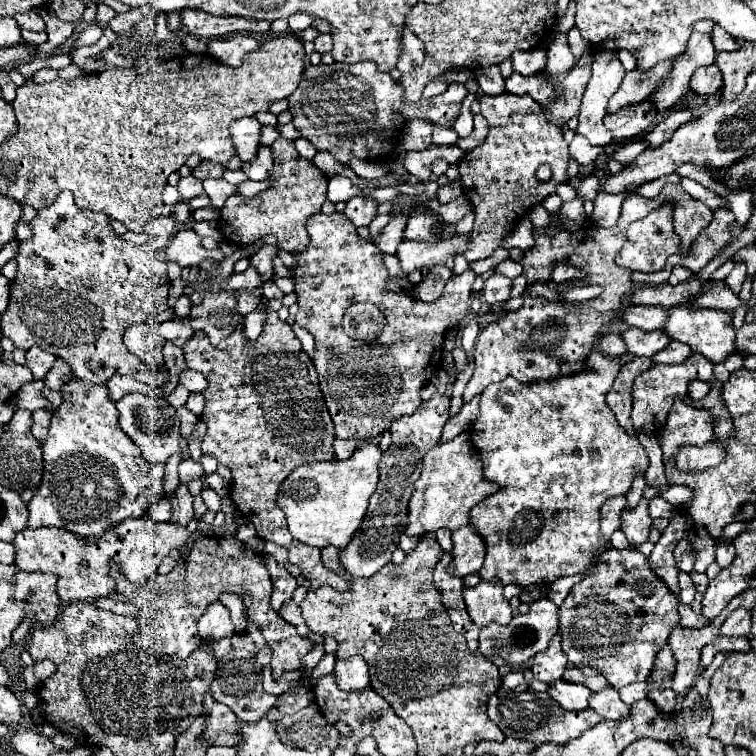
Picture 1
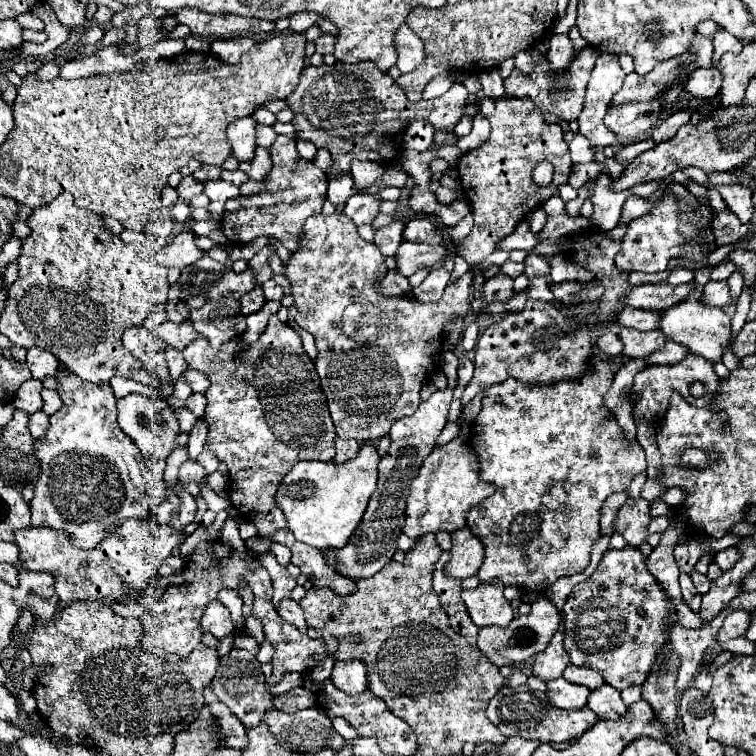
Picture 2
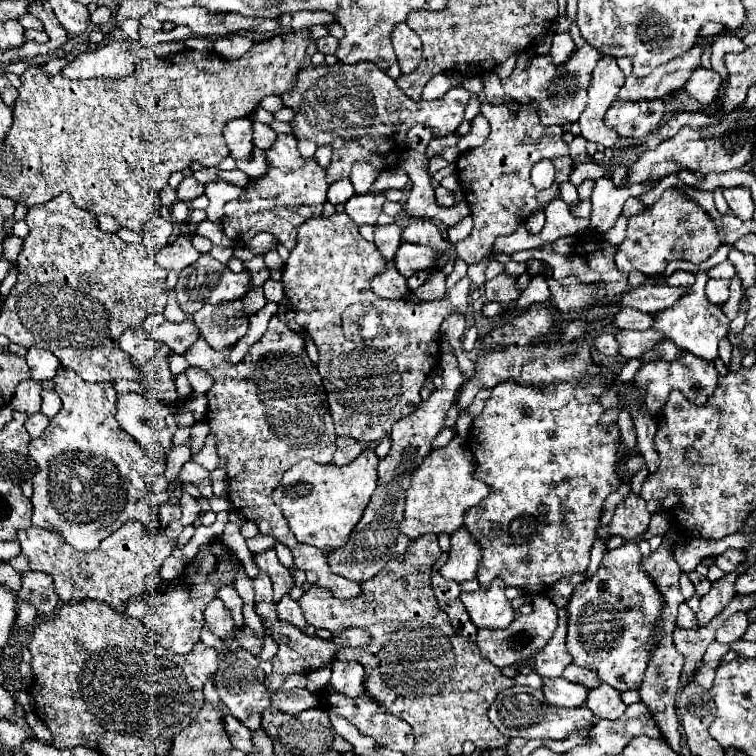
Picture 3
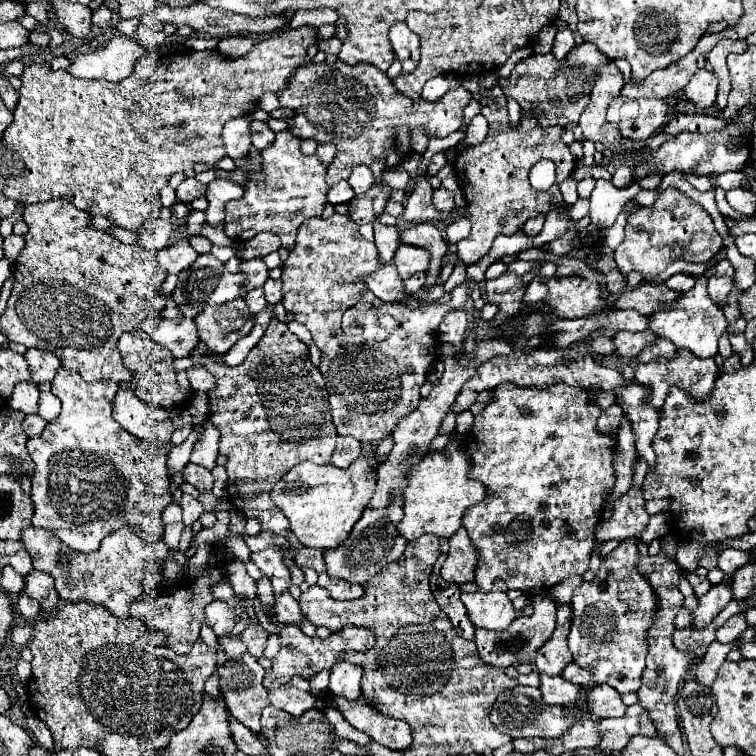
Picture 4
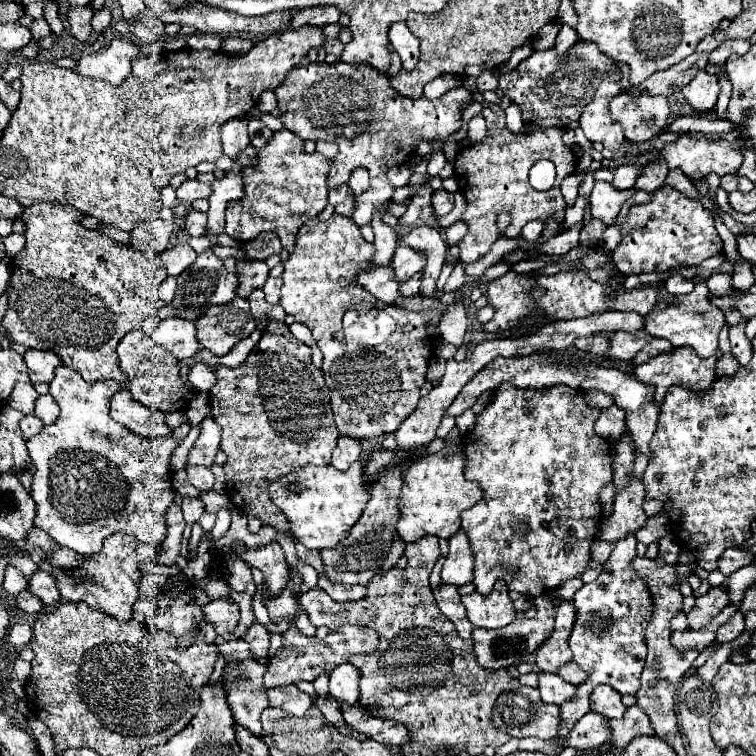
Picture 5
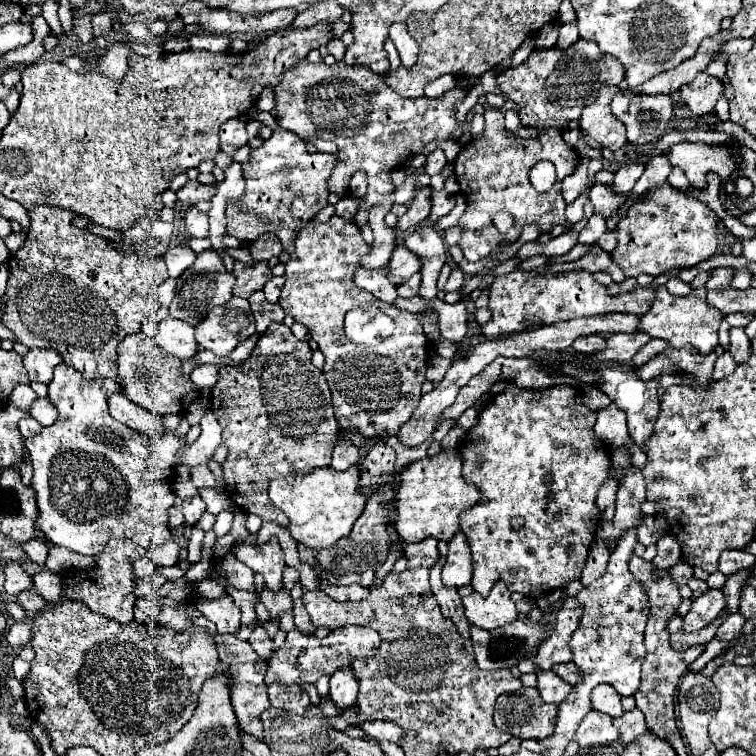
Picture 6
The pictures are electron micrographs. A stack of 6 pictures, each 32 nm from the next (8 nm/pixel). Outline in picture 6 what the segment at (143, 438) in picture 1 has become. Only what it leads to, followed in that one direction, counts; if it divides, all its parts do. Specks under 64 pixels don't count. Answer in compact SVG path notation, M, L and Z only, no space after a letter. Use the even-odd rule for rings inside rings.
M124 392L112 394L108 400L108 406L110 406L110 414L114 420L126 424L128 428L132 428L144 436L158 436L158 434L168 432L162 424L162 416L156 416L156 414L140 408L138 404L128 400Z

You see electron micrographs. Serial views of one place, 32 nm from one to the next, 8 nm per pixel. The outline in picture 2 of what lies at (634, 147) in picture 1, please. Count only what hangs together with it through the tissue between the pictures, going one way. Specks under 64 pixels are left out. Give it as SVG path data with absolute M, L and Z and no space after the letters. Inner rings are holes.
M642 140L642 142L636 142L636 144L628 144L628 146L622 146L614 158L620 162L620 164L630 164L638 154L642 154L644 150L650 150L654 148L654 142L652 140Z

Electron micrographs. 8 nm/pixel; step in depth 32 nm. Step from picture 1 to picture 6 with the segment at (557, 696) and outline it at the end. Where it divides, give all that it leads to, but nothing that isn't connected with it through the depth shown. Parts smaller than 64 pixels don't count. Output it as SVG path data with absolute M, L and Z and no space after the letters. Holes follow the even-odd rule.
M540 672L536 688L540 690L540 696L544 702L562 704L568 698L568 694L572 694L574 686L560 680L560 676L556 676L554 672Z

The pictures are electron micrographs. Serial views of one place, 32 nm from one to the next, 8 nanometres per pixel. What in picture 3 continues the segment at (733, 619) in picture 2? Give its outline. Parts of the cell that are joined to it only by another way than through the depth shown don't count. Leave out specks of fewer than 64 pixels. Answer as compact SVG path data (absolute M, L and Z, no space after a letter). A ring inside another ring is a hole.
M736 612L732 614L720 628L720 632L716 632L716 640L726 644L726 642L732 642L732 640L738 640L744 636L746 628L748 628L748 614L746 612Z

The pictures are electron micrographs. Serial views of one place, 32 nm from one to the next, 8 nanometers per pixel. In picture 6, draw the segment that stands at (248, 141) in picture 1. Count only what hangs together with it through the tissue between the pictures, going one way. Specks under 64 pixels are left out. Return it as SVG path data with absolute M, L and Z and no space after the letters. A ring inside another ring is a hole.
M232 118L222 124L220 128L220 148L228 156L234 156L238 148L248 144L248 134L246 134L246 118Z

